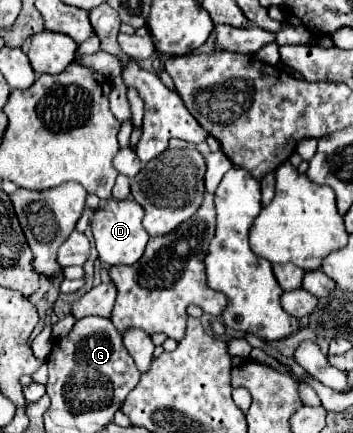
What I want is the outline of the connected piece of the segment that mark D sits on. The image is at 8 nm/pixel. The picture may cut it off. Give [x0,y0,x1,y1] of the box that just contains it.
[91,199,149,265]

